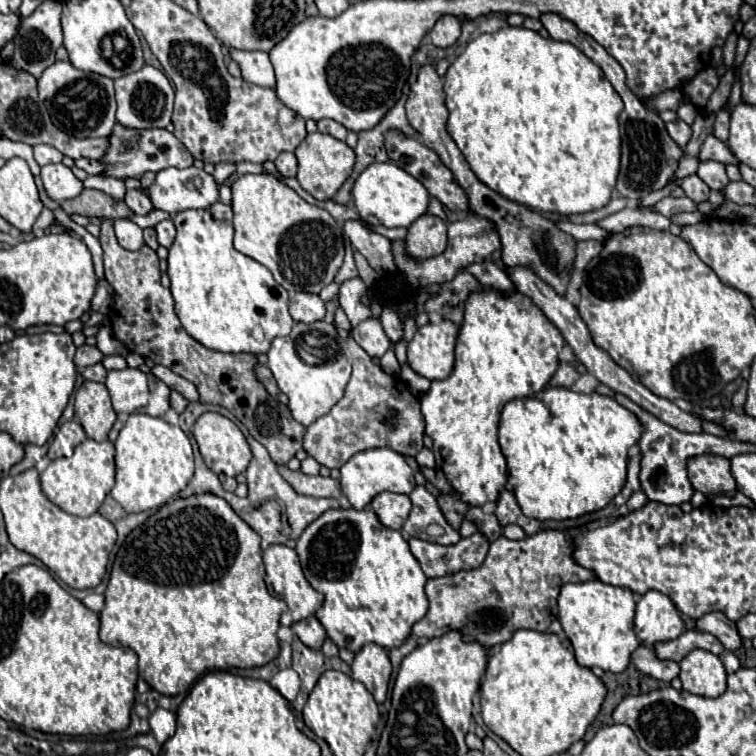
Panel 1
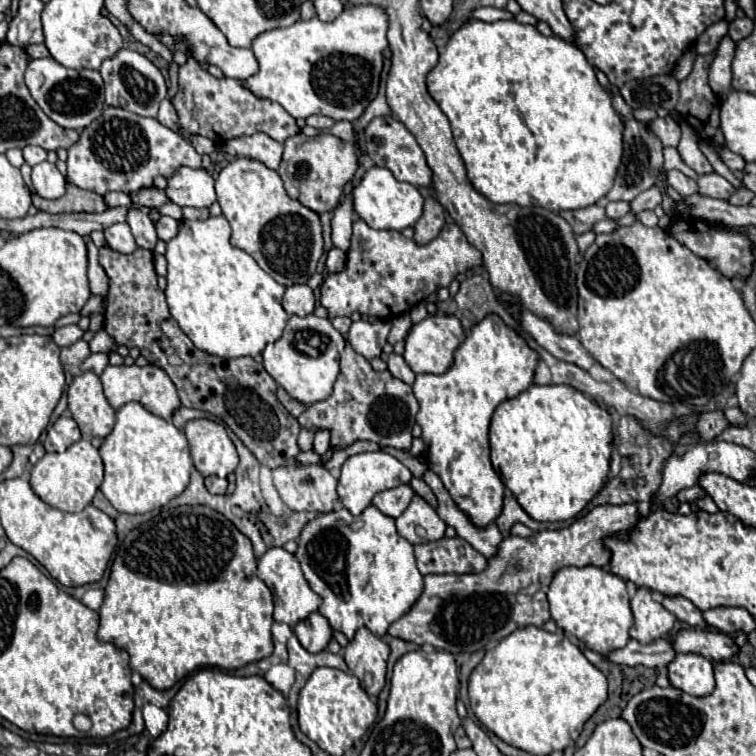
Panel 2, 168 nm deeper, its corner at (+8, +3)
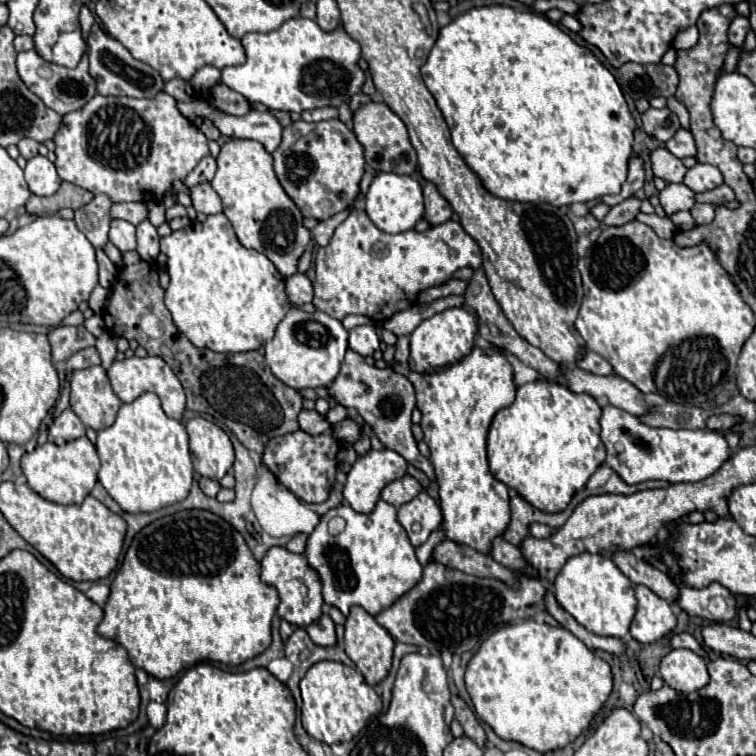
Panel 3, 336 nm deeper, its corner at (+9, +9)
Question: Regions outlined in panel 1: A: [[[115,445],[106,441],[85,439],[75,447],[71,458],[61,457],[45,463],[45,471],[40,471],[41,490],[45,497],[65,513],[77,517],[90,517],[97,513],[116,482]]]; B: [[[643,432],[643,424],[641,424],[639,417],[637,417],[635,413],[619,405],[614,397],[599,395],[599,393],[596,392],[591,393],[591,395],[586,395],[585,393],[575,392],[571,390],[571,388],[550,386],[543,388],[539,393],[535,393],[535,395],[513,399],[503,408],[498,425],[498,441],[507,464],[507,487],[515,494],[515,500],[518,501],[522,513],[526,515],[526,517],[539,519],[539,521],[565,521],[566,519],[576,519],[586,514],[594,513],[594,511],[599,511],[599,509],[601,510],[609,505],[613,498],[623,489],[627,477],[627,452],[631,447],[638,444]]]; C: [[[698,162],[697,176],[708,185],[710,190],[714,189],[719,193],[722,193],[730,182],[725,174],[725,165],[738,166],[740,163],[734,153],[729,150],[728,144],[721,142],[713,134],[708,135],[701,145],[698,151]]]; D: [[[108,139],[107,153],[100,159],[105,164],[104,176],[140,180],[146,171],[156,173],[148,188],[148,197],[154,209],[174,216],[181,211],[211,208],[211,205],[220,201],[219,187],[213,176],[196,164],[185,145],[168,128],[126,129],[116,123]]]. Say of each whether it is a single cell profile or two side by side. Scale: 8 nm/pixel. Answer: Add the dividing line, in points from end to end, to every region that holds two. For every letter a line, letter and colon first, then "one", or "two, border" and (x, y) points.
A: one
B: one
C: two, border (699, 163), (705, 160), (717, 160), (725, 164)
D: two, border (196, 164), (183, 168), (168, 166), (156, 173)

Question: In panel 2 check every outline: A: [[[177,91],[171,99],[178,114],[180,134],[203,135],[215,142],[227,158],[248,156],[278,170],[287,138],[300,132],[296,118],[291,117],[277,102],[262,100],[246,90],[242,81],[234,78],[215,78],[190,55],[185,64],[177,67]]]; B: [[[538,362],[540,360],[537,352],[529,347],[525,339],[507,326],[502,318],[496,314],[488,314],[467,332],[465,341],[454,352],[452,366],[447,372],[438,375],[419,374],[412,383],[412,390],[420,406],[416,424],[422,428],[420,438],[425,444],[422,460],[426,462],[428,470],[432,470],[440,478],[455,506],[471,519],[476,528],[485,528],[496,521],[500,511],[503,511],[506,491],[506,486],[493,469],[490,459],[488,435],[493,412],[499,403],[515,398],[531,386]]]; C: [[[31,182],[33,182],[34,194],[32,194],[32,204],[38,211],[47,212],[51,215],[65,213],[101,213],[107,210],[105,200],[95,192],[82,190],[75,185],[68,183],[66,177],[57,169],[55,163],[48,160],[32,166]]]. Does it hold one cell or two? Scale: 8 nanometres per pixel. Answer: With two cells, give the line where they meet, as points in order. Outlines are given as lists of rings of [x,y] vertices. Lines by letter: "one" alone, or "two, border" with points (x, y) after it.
A: two, border (283, 143), (267, 133), (255, 132), (251, 135), (233, 137), (218, 146)
B: one
C: two, border (68, 183), (65, 186), (65, 191), (55, 199), (48, 199), (34, 194)

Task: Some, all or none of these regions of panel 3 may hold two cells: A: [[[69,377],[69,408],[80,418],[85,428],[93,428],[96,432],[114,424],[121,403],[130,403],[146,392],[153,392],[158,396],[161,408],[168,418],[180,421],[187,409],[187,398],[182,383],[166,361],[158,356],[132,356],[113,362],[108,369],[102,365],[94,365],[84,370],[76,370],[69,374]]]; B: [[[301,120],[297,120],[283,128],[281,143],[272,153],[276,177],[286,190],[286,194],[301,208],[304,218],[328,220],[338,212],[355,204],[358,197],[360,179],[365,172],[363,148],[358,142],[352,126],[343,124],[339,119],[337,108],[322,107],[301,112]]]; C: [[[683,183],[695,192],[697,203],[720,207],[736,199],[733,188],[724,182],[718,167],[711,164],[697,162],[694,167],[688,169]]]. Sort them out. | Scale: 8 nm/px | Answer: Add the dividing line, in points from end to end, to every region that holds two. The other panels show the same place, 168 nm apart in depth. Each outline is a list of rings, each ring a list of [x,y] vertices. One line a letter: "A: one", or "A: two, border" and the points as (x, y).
A: two, border (107, 369), (106, 374), (109, 385), (121, 402)
B: two, border (338, 118), (322, 121), (301, 120)
C: two, border (724, 183), (708, 191), (701, 191), (695, 194)

